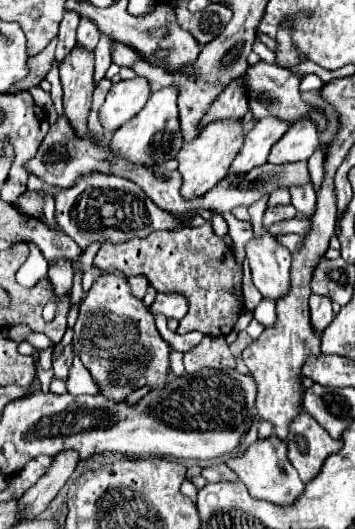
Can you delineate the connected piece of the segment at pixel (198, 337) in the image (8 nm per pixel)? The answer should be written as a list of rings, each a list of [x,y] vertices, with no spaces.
[[[156,319],[156,327],[162,333],[162,337],[168,341],[168,345],[174,347],[174,351],[188,351],[188,349],[196,347],[202,341],[202,337],[204,337],[200,331],[190,331],[190,333],[184,333],[184,335],[172,333],[166,327],[166,319]]]

